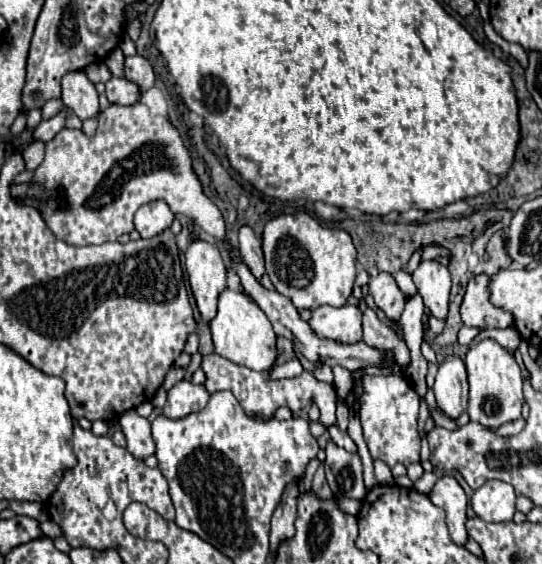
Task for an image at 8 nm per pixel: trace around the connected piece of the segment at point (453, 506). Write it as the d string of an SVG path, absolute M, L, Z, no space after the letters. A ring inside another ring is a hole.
M449 474L439 476L439 480L435 482L435 486L433 486L431 494L429 494L429 500L435 506L445 510L449 534L451 534L455 544L463 546L465 540L467 540L467 530L465 530L467 496L465 496L463 488L459 486L459 482Z

